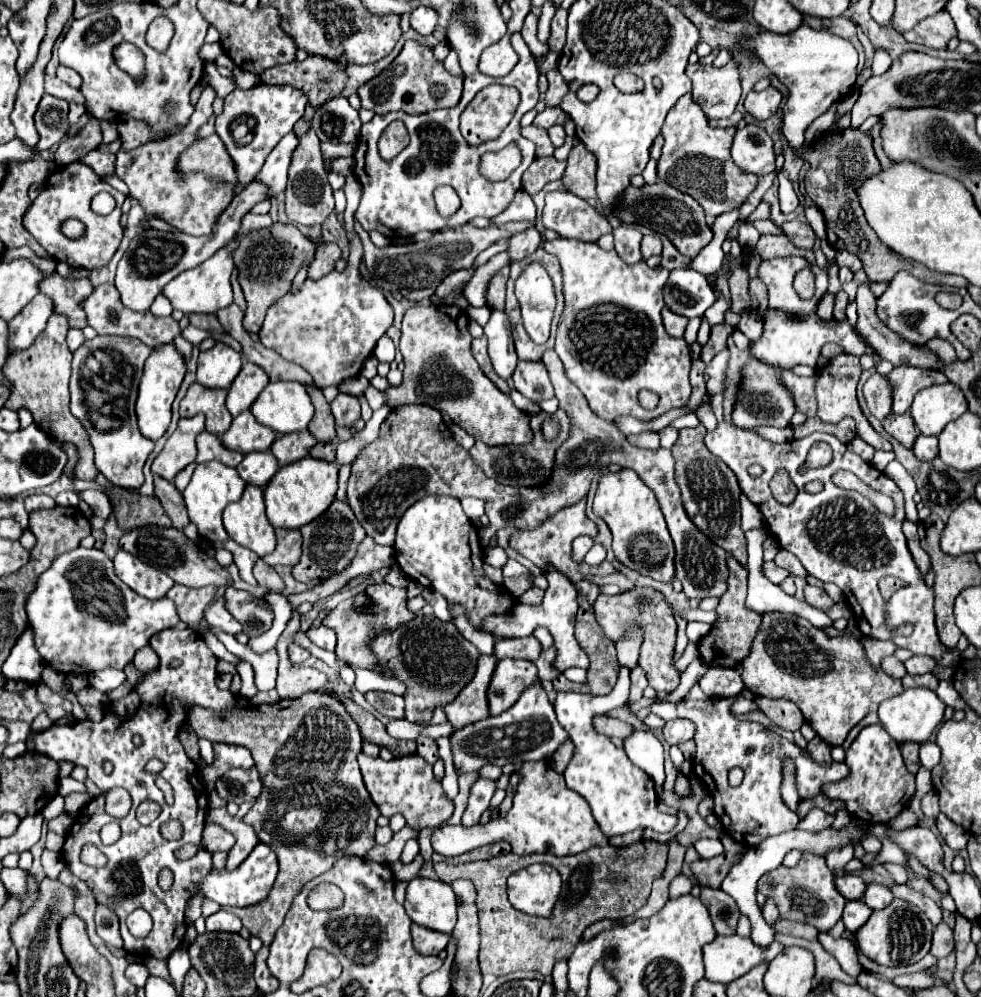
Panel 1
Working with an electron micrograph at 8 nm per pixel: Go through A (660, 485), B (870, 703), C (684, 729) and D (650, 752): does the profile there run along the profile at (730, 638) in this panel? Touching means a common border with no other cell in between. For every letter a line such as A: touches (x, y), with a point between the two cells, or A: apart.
A: touches (727, 577)
B: touches (753, 639)
C: apart
D: apart

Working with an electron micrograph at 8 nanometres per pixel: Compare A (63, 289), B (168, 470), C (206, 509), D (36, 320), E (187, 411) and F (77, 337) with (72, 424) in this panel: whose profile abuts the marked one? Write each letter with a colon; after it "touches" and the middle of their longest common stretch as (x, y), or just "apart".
A: touches (65, 316)
B: apart
C: apart
D: touches (36, 336)
E: apart
F: touches (66, 341)

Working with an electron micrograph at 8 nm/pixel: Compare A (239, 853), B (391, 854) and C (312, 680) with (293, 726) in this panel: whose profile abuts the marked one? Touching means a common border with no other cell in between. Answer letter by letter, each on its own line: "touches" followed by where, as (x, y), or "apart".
A: touches (253, 828)
B: touches (368, 850)
C: touches (304, 693)

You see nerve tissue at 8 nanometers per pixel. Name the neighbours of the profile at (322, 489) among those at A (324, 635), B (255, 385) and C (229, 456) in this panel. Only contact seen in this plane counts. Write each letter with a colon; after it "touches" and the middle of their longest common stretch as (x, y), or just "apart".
A: apart
B: apart
C: apart

